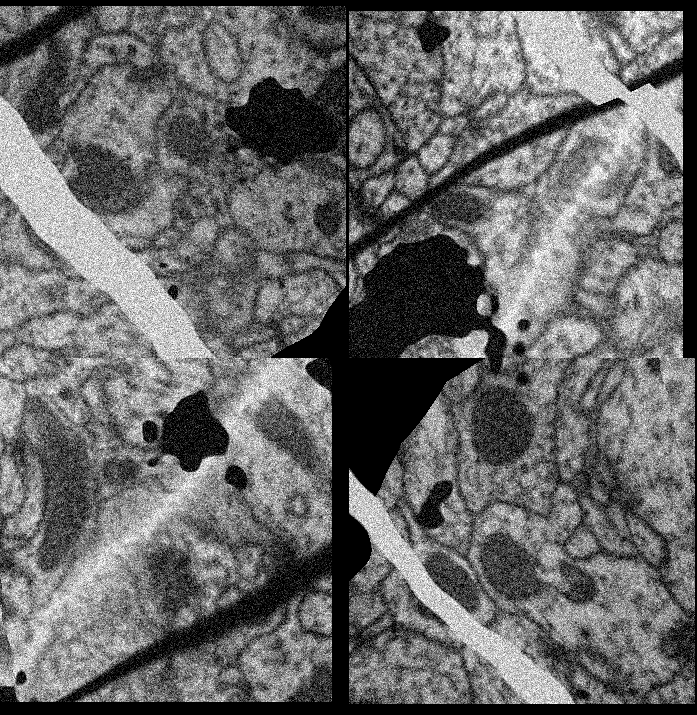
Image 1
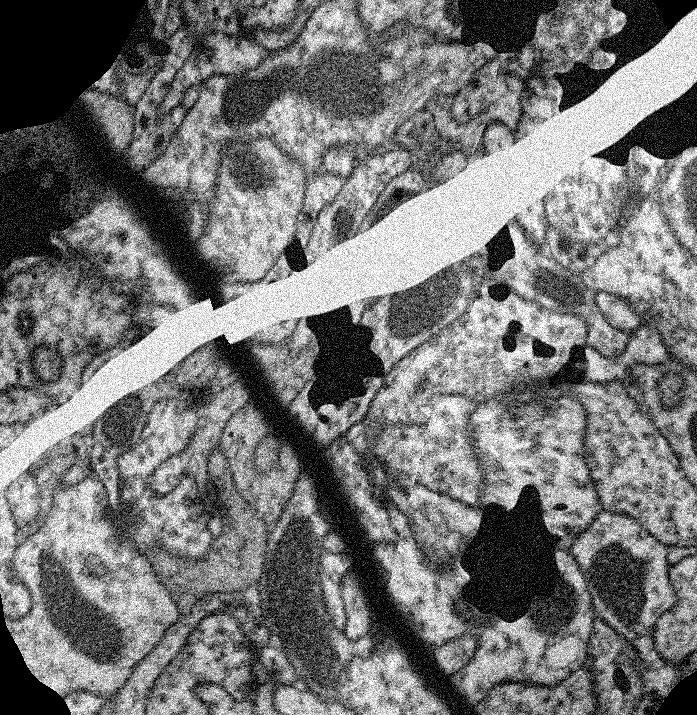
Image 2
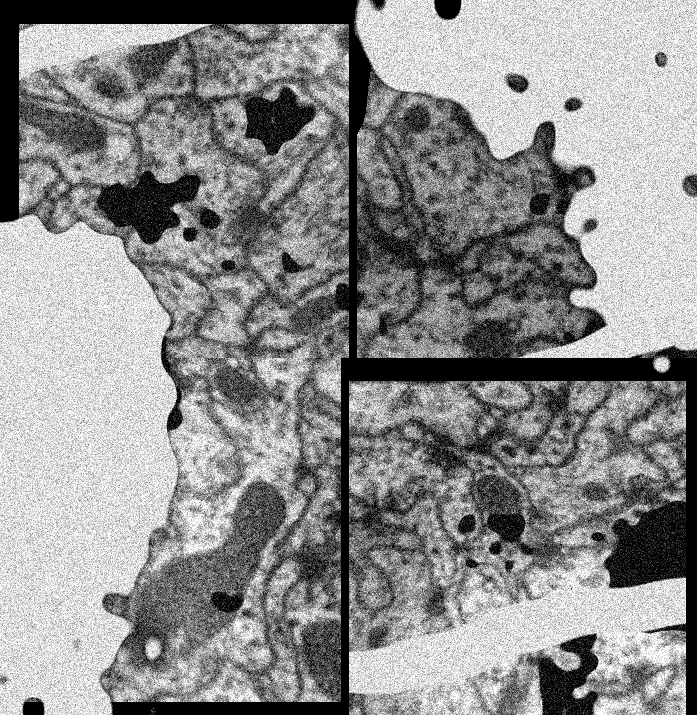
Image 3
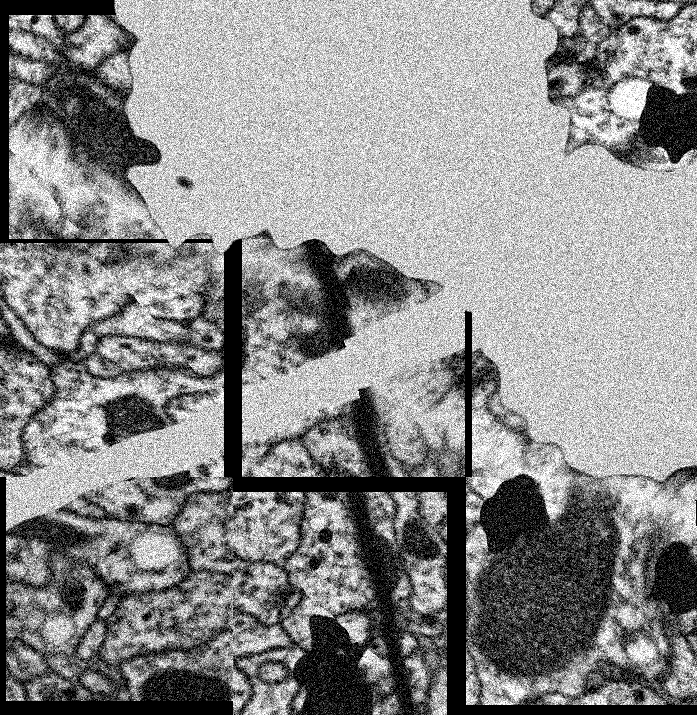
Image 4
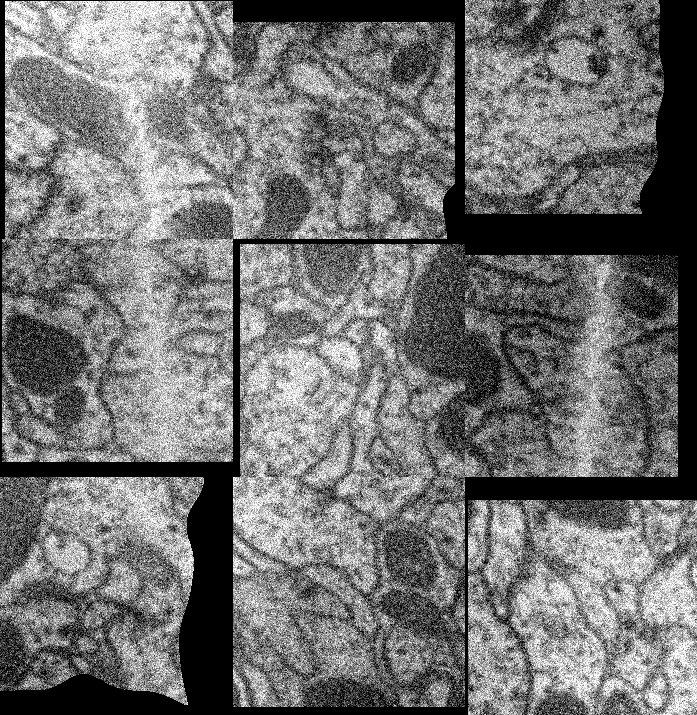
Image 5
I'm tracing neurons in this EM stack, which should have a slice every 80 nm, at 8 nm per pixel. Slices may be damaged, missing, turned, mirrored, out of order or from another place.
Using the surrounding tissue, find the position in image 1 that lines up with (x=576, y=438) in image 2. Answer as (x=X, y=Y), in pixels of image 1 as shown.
(x=453, y=77)

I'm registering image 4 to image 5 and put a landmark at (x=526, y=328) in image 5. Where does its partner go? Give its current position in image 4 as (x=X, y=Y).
(x=192, y=395)

